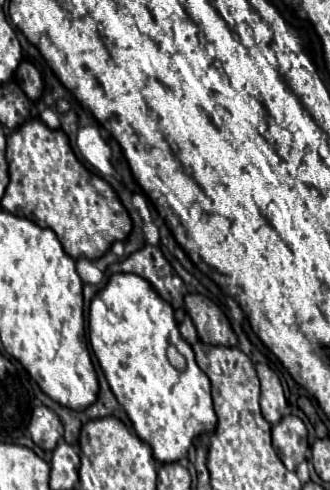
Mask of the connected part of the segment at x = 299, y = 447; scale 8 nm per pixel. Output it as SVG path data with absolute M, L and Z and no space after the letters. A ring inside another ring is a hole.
M287 415L277 425L273 425L271 433L273 433L273 447L279 459L285 463L289 471L295 471L297 465L305 461L305 453L309 449L305 423L295 415Z

